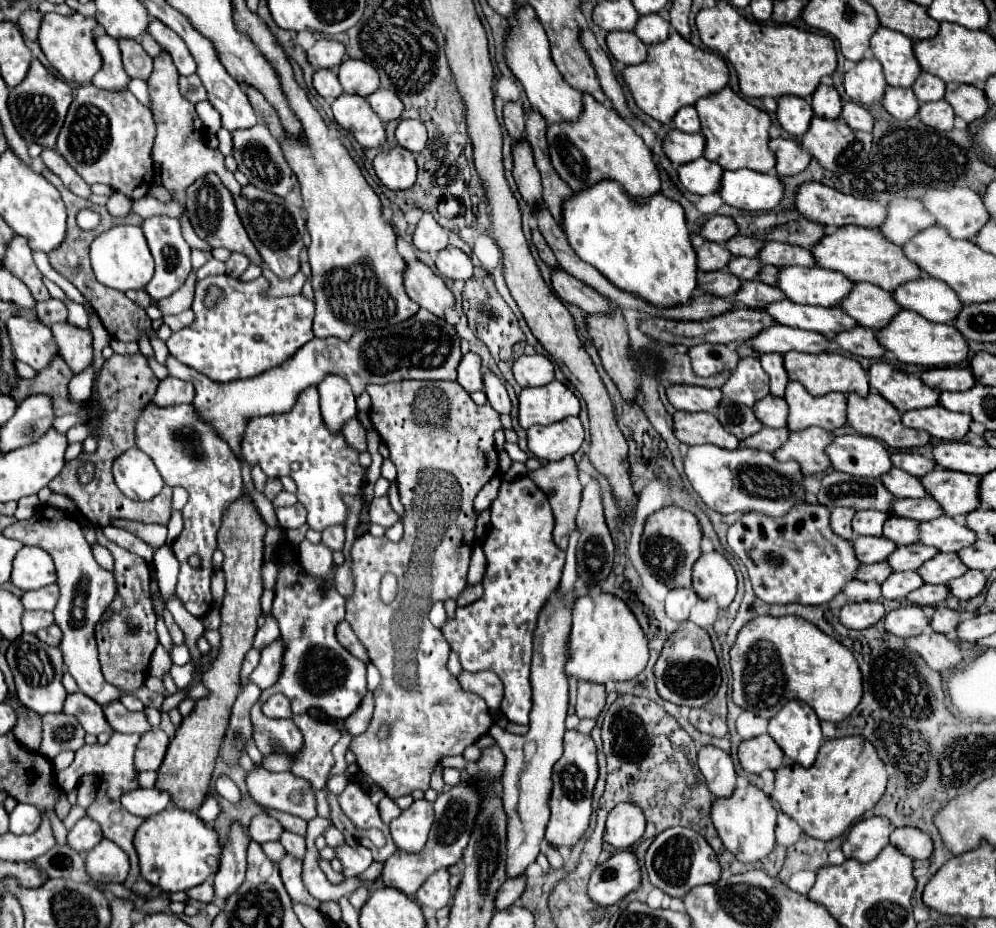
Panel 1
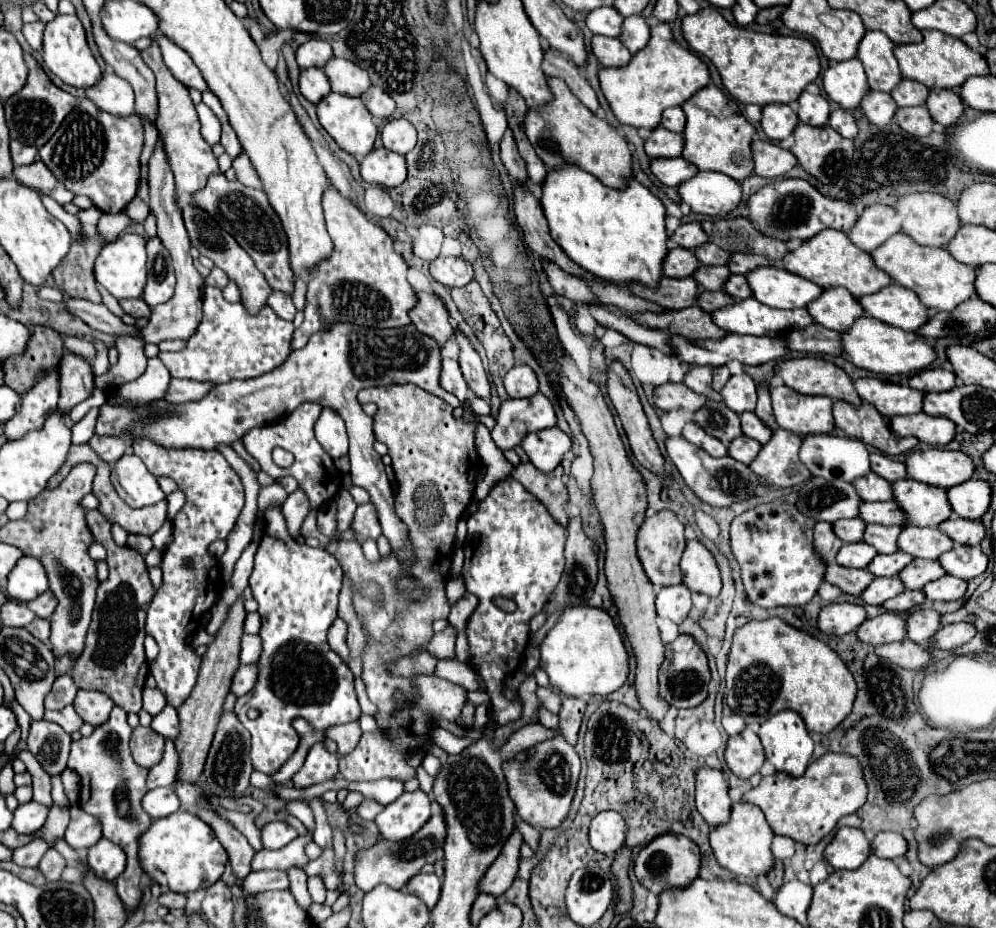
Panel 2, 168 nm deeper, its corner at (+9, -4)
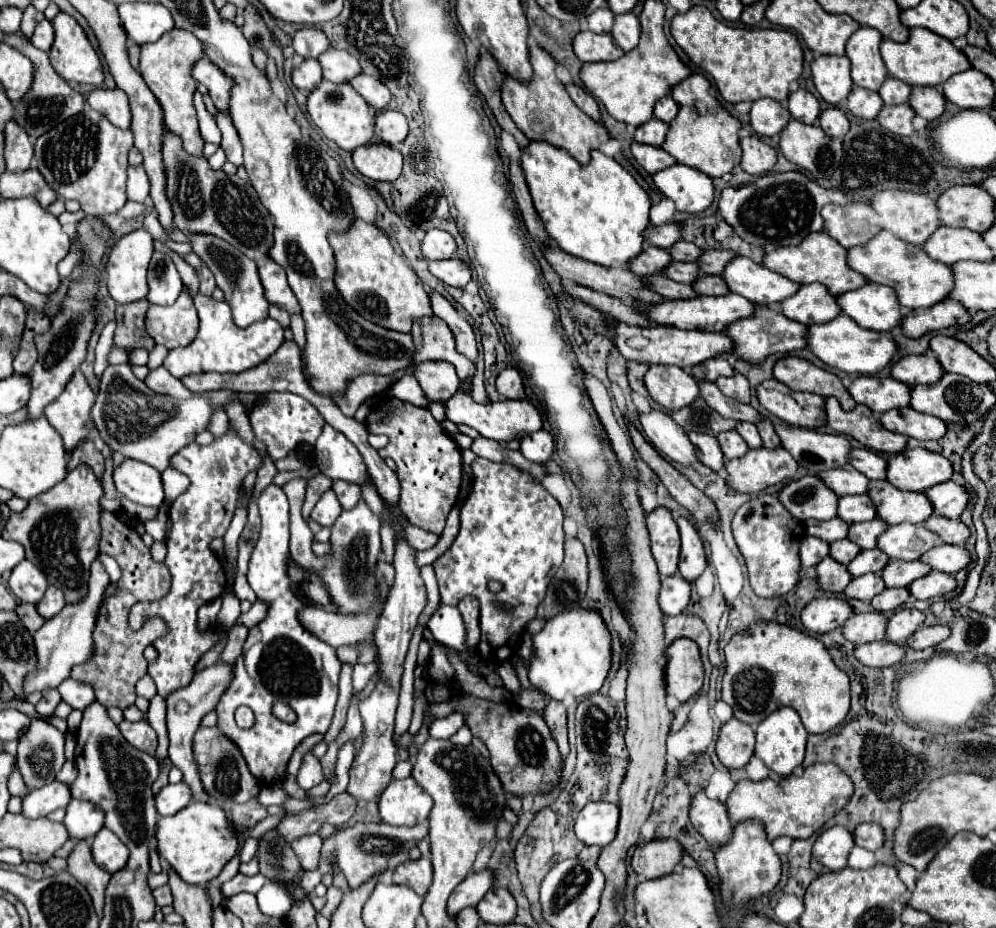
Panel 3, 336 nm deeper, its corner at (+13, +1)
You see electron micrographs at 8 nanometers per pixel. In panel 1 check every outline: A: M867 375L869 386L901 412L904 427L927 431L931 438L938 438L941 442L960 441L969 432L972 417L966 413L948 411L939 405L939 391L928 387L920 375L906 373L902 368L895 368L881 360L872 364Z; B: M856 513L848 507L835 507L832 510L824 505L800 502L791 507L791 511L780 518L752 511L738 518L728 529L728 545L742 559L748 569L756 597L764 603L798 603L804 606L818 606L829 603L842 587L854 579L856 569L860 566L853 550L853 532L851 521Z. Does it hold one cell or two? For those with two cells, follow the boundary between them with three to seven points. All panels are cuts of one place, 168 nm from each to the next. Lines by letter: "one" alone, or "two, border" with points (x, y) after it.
A: two, border (937, 404), (906, 410), (901, 414)
B: two, border (831, 510), (829, 526), (836, 534), (852, 542)

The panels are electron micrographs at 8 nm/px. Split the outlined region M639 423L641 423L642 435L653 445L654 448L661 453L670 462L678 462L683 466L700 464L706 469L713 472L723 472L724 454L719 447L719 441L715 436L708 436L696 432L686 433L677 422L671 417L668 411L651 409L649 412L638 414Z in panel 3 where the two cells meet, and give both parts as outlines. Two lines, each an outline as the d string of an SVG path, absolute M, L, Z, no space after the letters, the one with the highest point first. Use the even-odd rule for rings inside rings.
M651 409L649 412L638 414L639 423L641 423L642 435L670 462L678 462L683 466L698 464L695 455L695 448L691 444L688 433L675 422L668 411Z
M696 432L688 433L689 440L695 448L698 464L711 469L713 472L723 472L724 454L719 447L719 441L715 436L708 436Z

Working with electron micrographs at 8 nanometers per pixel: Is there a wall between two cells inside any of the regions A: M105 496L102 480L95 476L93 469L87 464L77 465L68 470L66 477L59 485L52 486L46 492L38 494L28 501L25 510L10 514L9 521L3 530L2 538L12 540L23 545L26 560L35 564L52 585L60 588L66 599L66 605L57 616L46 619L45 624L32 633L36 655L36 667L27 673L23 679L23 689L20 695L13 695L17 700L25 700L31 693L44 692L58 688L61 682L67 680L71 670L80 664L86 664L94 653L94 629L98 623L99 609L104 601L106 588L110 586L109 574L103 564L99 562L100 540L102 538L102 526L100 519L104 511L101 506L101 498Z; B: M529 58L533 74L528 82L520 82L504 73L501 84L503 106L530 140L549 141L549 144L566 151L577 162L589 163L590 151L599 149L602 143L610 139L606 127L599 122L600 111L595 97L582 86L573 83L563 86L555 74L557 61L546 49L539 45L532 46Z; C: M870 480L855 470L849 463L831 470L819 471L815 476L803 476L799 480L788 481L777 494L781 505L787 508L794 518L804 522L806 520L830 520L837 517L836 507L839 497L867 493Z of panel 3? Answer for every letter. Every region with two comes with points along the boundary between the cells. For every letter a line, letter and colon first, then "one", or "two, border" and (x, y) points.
A: two, border (96, 559), (89, 567), (86, 594), (78, 601), (66, 604)
B: two, border (566, 86), (565, 89), (570, 99), (589, 117), (598, 122)
C: two, border (816, 474), (826, 486), (838, 497)

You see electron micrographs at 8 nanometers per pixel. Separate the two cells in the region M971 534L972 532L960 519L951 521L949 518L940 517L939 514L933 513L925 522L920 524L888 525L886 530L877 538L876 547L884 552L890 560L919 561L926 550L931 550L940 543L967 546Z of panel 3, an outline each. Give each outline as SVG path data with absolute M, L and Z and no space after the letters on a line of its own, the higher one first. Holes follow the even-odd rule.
M933 513L922 524L927 530L937 534L940 543L944 544L967 546L967 541L972 534L960 519L951 521L949 518L940 517L937 513Z
M902 523L888 525L877 538L877 549L884 552L890 560L919 561L926 550L940 545L940 538L927 530L922 523Z

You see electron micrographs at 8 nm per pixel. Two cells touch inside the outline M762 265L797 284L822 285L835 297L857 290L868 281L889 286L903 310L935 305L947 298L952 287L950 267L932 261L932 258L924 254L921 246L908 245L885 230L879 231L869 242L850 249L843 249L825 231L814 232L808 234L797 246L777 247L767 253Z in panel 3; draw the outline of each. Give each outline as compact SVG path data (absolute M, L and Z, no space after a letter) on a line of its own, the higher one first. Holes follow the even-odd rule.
M879 231L869 242L847 249L847 267L866 280L889 286L903 310L935 305L947 298L952 287L950 267L924 254L921 246L908 245L888 231Z
M825 231L808 234L799 245L777 247L771 253L767 253L762 260L762 265L773 273L781 274L784 278L790 278L797 284L816 283L822 285L828 293L837 297L845 292L857 290L864 286L868 280L847 267L847 249L843 249L830 234Z

